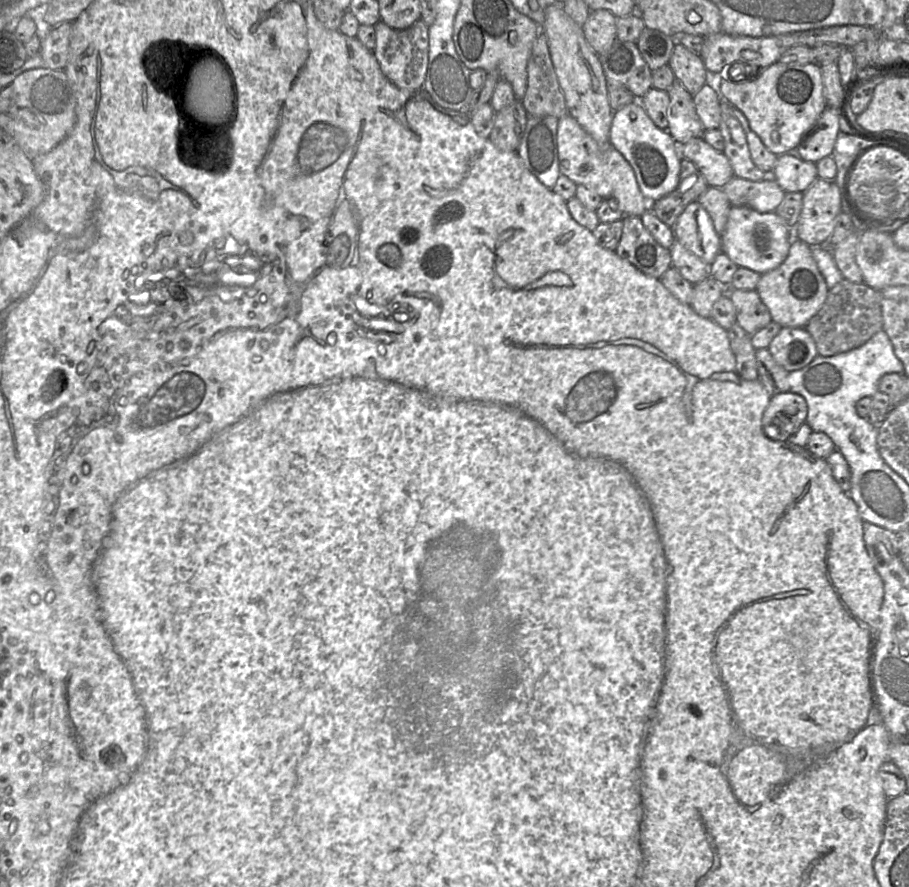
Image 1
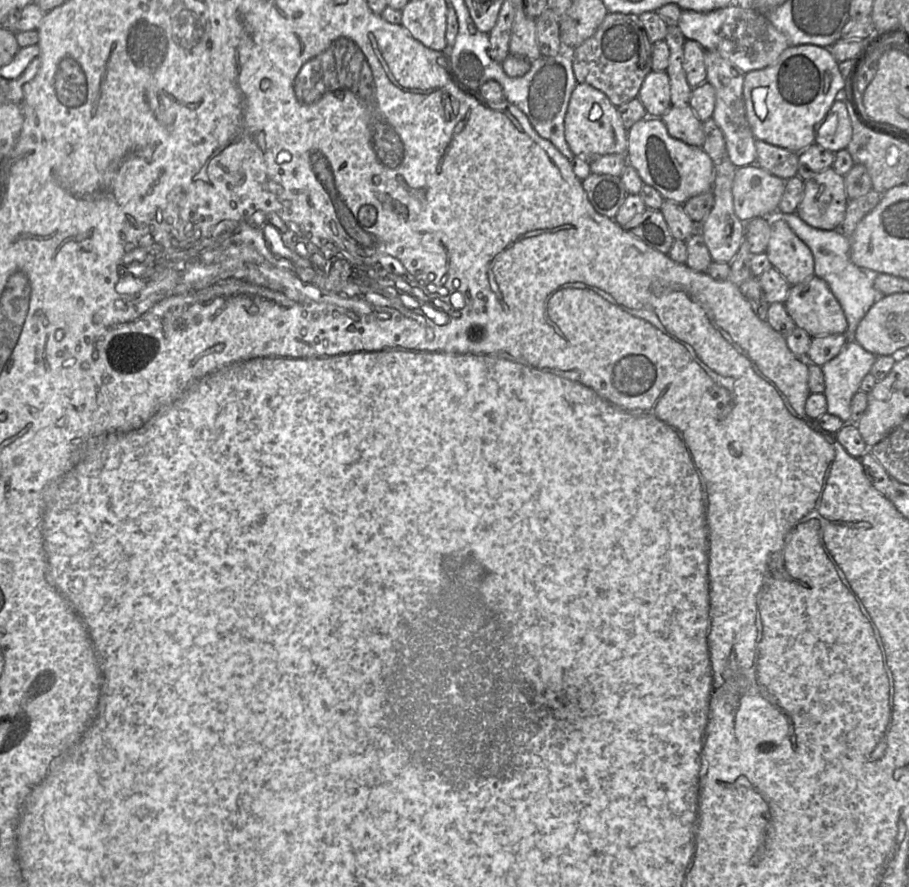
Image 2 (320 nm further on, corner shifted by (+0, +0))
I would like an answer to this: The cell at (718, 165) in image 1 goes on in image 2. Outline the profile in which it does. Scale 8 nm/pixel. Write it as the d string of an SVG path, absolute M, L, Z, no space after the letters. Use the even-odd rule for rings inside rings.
M689 104L671 106L661 119L671 137L691 146L702 147L703 122L699 120Z

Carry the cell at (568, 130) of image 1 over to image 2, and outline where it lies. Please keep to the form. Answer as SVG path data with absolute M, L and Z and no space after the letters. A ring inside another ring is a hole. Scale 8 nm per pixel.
M577 83L565 116L565 139L575 156L591 157L627 153L627 130L617 108L600 90L585 83Z

